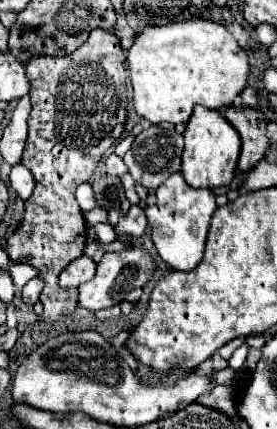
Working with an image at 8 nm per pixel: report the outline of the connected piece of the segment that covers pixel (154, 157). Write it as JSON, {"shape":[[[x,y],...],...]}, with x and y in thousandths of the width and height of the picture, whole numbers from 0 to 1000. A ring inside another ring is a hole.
{"shape":[[[552,291],[487,319],[487,329],[480,329],[473,347],[451,357],[444,375],[451,375],[480,422],[545,445],[545,441],[567,441],[588,427],[588,417],[603,417],[610,408],[625,408],[653,394],[653,357],[661,357],[661,315],[646,315],[632,301],[596,301],[596,296]]]}

